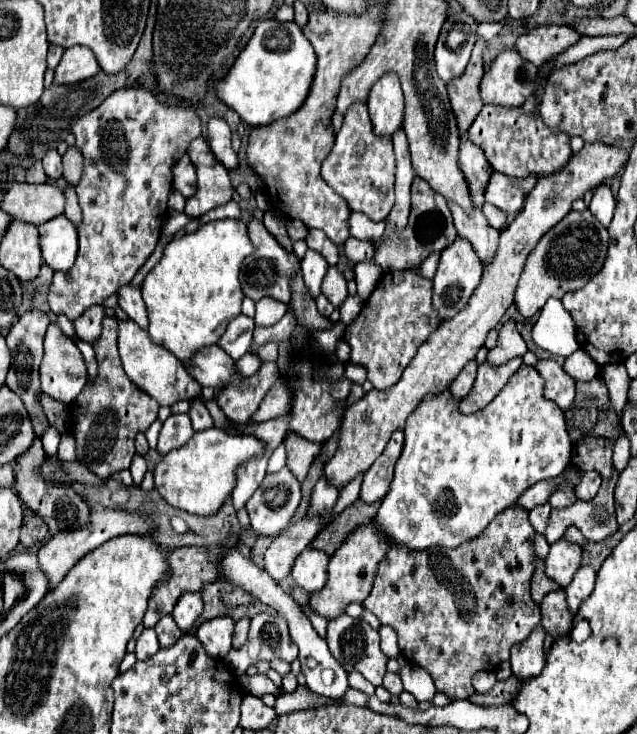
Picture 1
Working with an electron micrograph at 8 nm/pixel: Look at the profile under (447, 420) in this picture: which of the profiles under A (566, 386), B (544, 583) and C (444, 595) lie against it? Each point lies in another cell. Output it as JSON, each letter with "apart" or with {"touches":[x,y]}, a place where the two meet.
{"A":{"touches":[542,389]},"B":"apart","C":{"touches":[458,544]}}

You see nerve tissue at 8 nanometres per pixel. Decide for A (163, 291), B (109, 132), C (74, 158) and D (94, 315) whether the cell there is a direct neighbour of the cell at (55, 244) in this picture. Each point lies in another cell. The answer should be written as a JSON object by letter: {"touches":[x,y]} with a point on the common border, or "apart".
{"A":"apart","B":{"touches":[76,253]},"C":"apart","D":"apart"}

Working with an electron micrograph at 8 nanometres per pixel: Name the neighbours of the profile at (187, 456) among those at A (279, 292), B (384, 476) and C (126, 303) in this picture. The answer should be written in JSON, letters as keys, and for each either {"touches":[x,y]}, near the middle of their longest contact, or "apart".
{"A":"apart","B":"apart","C":"apart"}

